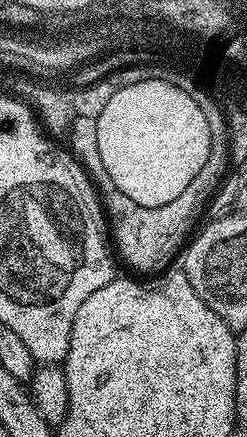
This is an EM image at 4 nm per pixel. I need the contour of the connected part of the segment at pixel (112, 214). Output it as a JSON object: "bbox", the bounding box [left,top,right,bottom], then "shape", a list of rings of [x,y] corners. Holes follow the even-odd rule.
{"bbox":[99,135,226,275],"shape":[[[215,135],[211,139],[208,162],[203,163],[199,175],[191,179],[183,195],[175,195],[171,203],[163,203],[159,207],[143,207],[135,204],[131,199],[126,199],[125,205],[121,205],[121,197],[99,197],[103,211],[109,216],[108,232],[115,246],[116,256],[120,260],[122,257],[137,272],[134,274],[160,275],[176,262],[173,261],[176,257],[178,260],[179,254],[198,228],[197,220],[200,219],[201,213],[203,217],[213,194],[217,192],[223,180],[221,175],[218,176],[213,172],[213,168],[220,161],[224,151],[226,154],[226,138],[224,141],[221,135]],[[113,201],[117,201],[117,205],[113,205]],[[121,237],[125,237],[125,241],[121,241]]]}

